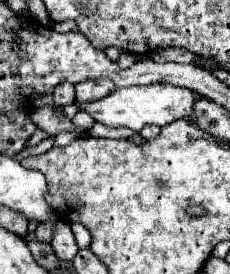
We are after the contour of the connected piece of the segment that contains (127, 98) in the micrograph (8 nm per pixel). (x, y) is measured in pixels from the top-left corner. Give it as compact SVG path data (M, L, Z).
M171 84L123 86L123 88L115 88L111 94L107 94L101 100L77 102L77 106L79 106L79 110L91 114L97 122L101 122L105 126L127 126L127 128L139 132L145 124L165 126L165 124L169 124L173 120L189 116L197 96L199 94L191 92L189 88L179 88L179 86L171 86Z

